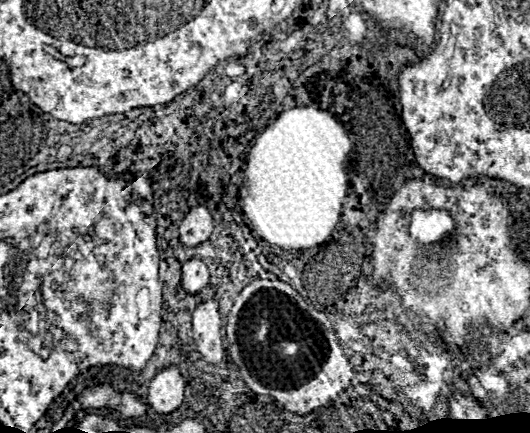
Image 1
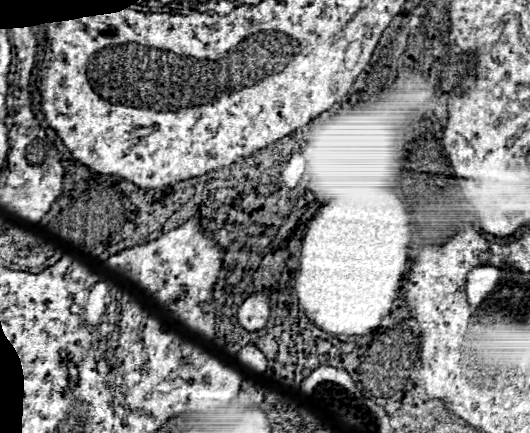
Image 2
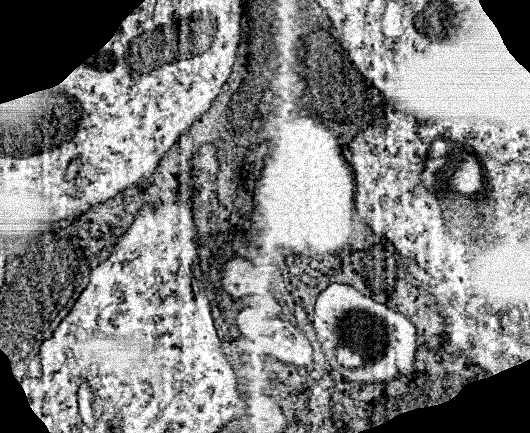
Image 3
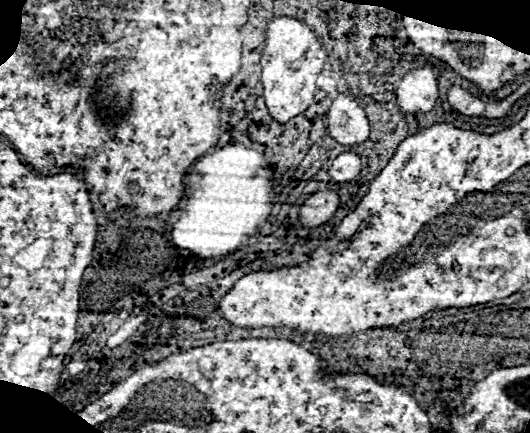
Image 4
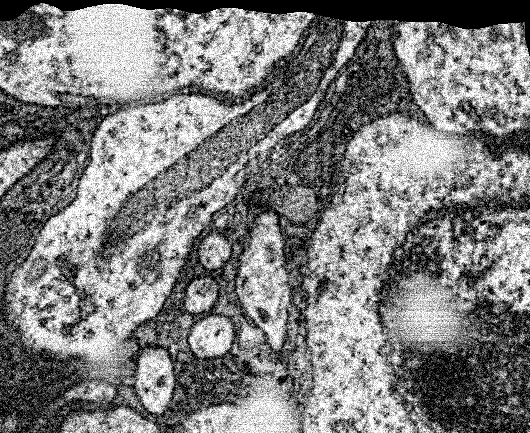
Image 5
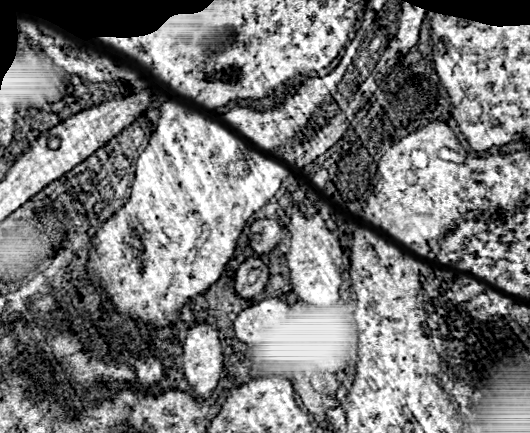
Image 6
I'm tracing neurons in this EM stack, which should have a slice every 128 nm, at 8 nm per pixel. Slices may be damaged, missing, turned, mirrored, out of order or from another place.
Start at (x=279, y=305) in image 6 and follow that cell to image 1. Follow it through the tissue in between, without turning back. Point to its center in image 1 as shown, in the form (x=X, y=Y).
(x=207, y=321)

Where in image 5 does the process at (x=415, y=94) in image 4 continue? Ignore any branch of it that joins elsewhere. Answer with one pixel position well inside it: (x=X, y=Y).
(x=154, y=383)

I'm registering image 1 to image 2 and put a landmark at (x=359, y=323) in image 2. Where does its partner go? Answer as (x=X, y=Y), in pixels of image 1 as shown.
(x=301, y=239)

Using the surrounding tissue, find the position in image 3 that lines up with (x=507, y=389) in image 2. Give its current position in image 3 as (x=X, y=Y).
(x=499, y=241)

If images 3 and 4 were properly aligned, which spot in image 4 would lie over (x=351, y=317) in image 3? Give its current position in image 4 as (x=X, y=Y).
(x=286, y=79)

